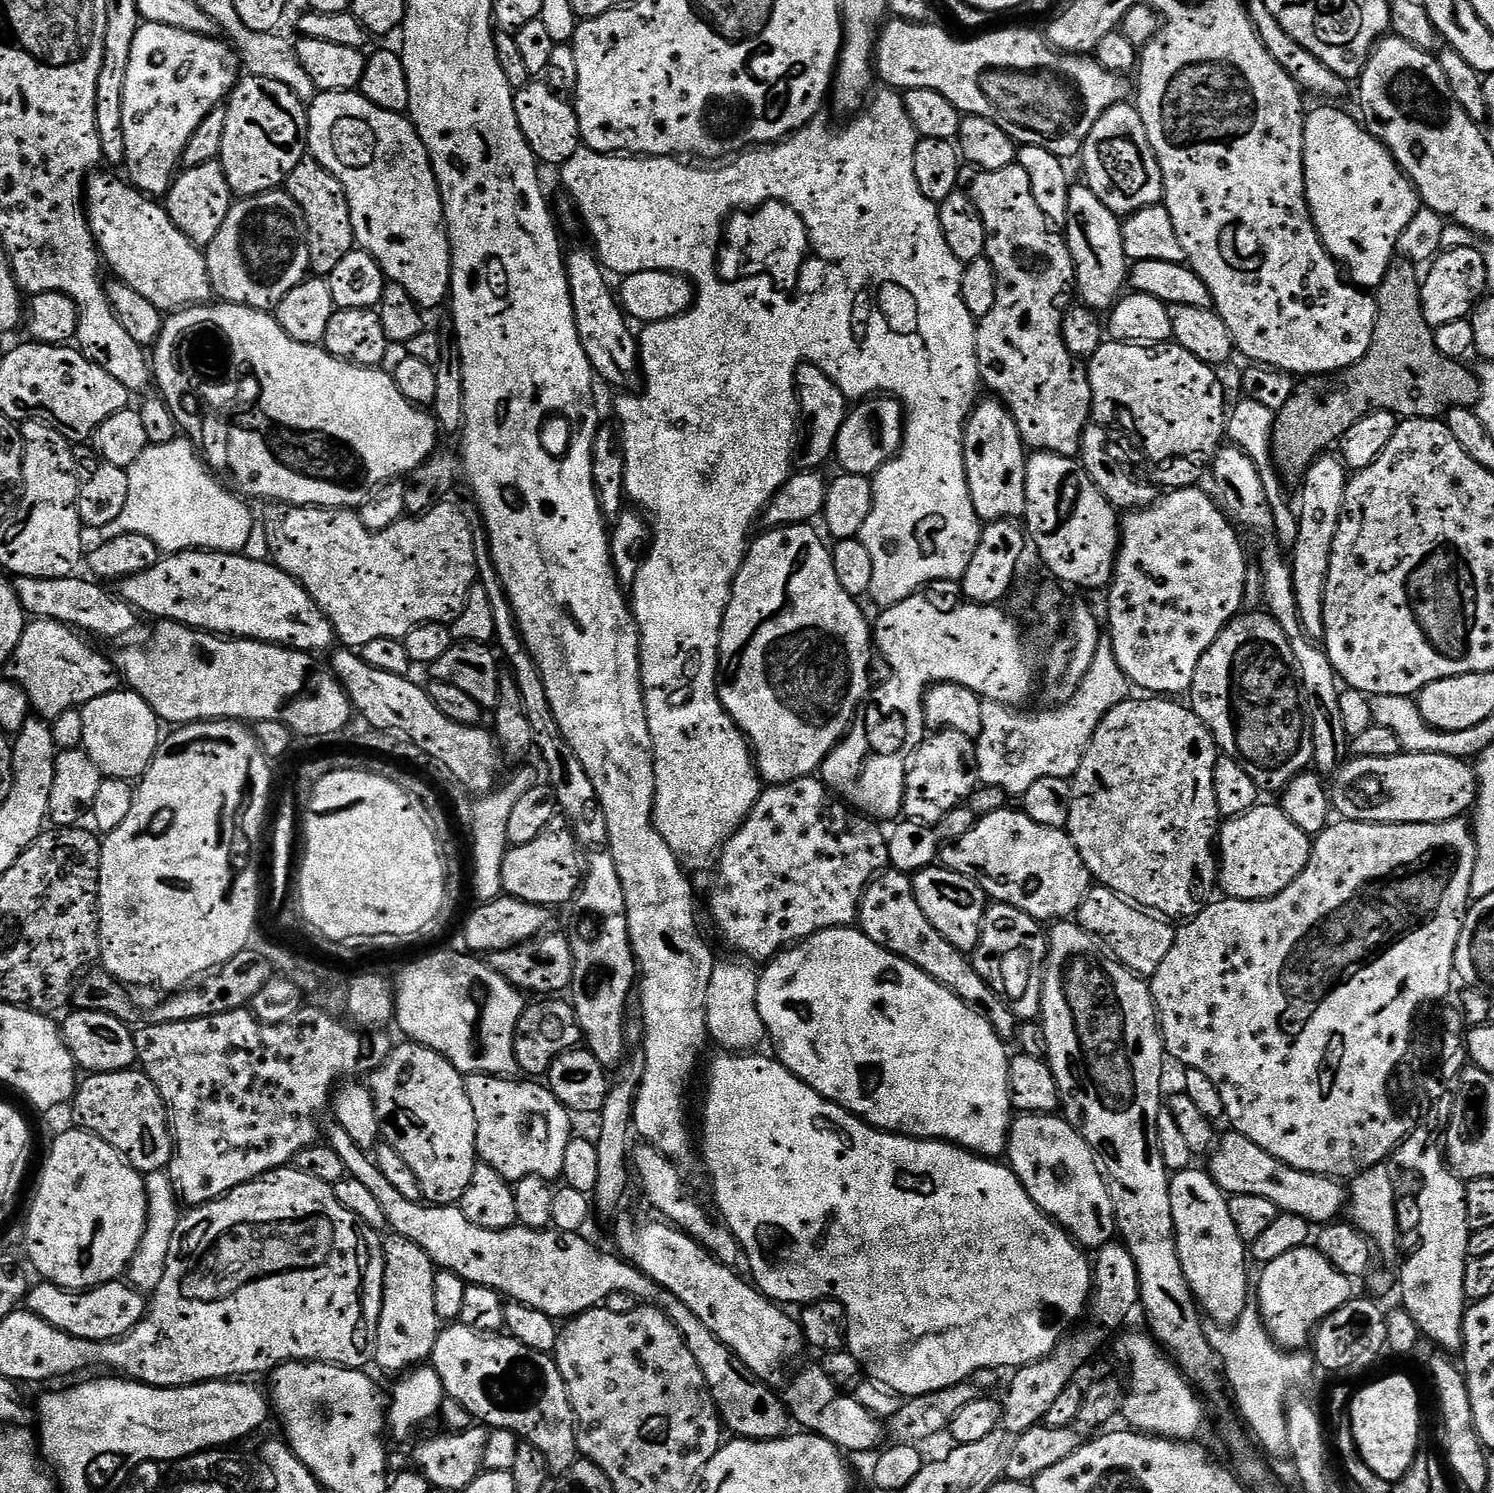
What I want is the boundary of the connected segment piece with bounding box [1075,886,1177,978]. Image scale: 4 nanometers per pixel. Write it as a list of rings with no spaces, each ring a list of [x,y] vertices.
[[[1103,886],[1088,889],[1082,906],[1077,910],[1075,919],[1080,927],[1096,937],[1101,945],[1126,968],[1141,977],[1150,978],[1162,966],[1166,954],[1170,954],[1170,946],[1174,946],[1177,929],[1171,928],[1169,921],[1157,918],[1153,913],[1136,907],[1114,890]]]

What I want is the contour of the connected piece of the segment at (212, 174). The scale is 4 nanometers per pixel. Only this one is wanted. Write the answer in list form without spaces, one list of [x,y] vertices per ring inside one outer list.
[[[216,162],[184,168],[173,179],[172,186],[166,193],[168,216],[174,226],[197,246],[214,242],[214,234],[222,230],[222,222],[226,222],[226,214],[232,209],[233,203],[234,197],[224,178],[224,171]]]

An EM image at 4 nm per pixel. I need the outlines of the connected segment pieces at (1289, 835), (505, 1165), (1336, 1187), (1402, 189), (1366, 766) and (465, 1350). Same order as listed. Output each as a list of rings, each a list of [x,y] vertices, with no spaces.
[[[1257,803],[1246,814],[1235,818],[1228,818],[1223,821],[1218,832],[1218,884],[1223,895],[1234,900],[1268,900],[1278,895],[1290,882],[1302,874],[1302,870],[1308,864],[1312,856],[1312,840],[1286,818],[1284,809],[1275,803]]]
[[[472,1074],[467,1077],[466,1083],[476,1119],[477,1157],[498,1170],[498,1174],[509,1182],[527,1176],[541,1176],[549,1182],[559,1181],[562,1177],[562,1158],[574,1129],[573,1117],[558,1102],[556,1095],[543,1083],[528,1078]]]
[[[1228,1130],[1219,1137],[1218,1143],[1211,1153],[1212,1181],[1228,1196],[1254,1194],[1258,1198],[1270,1198],[1277,1209],[1302,1210],[1303,1215],[1310,1218],[1316,1226],[1331,1224],[1337,1219],[1340,1211],[1346,1208],[1346,1188],[1339,1179],[1331,1176],[1309,1176],[1283,1164],[1278,1158],[1266,1154],[1262,1146],[1250,1142],[1241,1132]]]
[[[1320,106],[1304,118],[1304,193],[1312,225],[1337,265],[1348,267],[1351,283],[1361,290],[1375,290],[1386,278],[1386,270],[1397,255],[1398,238],[1410,226],[1410,218],[1422,207],[1416,188],[1396,165],[1387,148],[1368,133],[1355,115],[1347,116],[1336,106]]]
[[[1401,751],[1398,756],[1390,758],[1366,758],[1365,756],[1357,756],[1348,761],[1335,773],[1336,781],[1330,784],[1330,804],[1333,809],[1336,808],[1339,814],[1345,820],[1357,820],[1363,824],[1437,824],[1443,820],[1455,820],[1465,815],[1464,811],[1471,809],[1478,800],[1478,783],[1476,784],[1476,772],[1471,768],[1467,759],[1460,759],[1454,756],[1438,753],[1412,753]]]
[[[452,1322],[441,1327],[436,1336],[430,1366],[438,1374],[447,1399],[457,1400],[472,1415],[473,1421],[505,1428],[516,1433],[521,1441],[533,1444],[546,1454],[553,1473],[568,1472],[578,1459],[576,1415],[566,1382],[549,1353],[547,1356],[544,1350],[524,1344],[511,1334],[479,1332]]]

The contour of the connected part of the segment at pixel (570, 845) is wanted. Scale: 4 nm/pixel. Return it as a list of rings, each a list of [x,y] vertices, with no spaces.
[[[563,819],[549,824],[534,842],[509,847],[502,862],[502,889],[527,904],[564,904],[575,897],[582,883],[582,852],[575,832]]]

